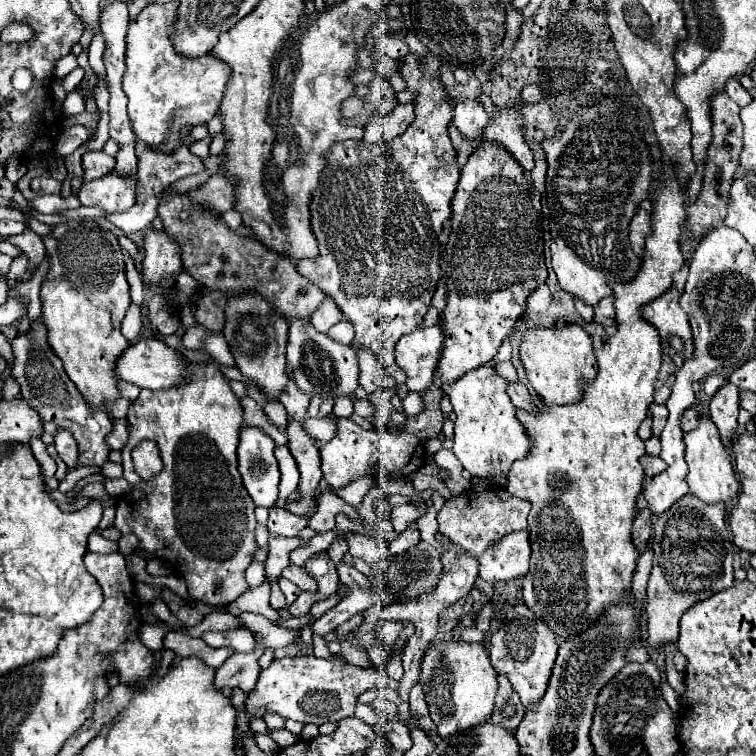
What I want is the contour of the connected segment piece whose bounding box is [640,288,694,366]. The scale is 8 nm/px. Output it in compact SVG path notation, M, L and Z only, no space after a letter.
M668 288L662 296L644 304L640 312L658 330L662 350L674 360L676 366L682 366L682 362L692 356L694 348L688 316L682 312L678 300L678 290Z

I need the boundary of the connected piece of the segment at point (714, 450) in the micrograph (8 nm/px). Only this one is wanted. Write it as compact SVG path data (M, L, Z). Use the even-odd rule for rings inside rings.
M700 414L698 428L692 432L686 432L684 442L686 442L686 464L688 464L686 484L690 488L688 492L698 496L698 500L702 500L706 504L732 502L732 498L738 496L740 482L736 480L736 474L732 470L730 452L722 446L722 440L720 440L720 434L718 434L718 428L714 426L714 422L710 418L706 418L704 414Z

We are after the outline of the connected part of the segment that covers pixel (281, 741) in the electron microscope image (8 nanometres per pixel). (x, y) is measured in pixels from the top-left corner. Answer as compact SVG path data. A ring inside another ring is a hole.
M285 728L280 731L270 731L270 736L276 741L281 749L291 746L297 742L297 735L291 733Z

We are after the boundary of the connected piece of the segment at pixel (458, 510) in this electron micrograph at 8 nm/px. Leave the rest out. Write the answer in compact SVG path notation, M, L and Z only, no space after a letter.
M490 488L484 492L464 492L454 498L448 498L442 510L438 512L438 532L454 540L460 548L464 548L470 556L478 558L486 548L492 548L492 544L498 544L502 536L524 530L526 528L526 516L528 516L530 504L526 500L512 496L504 488Z

